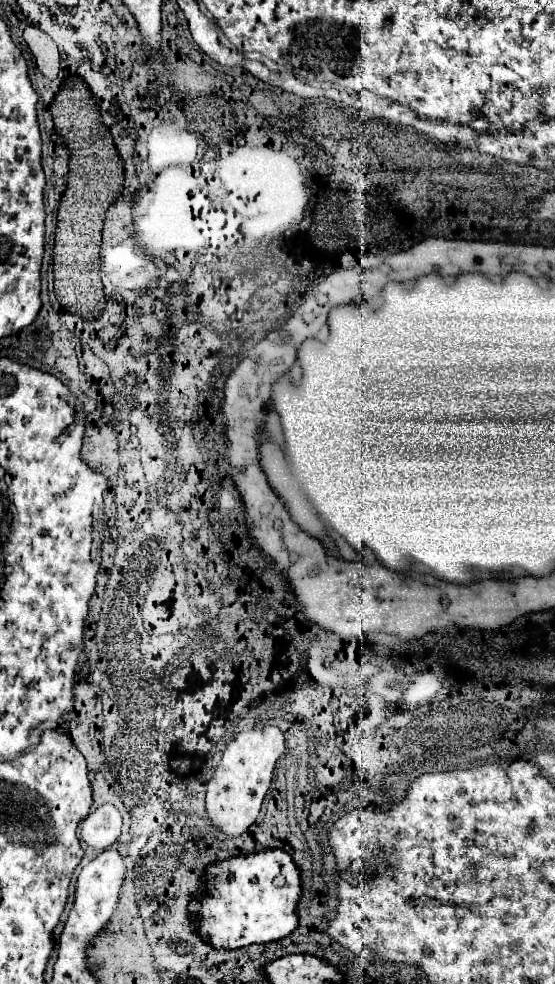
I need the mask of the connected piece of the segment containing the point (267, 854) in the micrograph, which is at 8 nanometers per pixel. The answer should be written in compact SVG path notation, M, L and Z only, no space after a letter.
M266 849L248 855L236 855L232 859L220 859L210 863L202 875L202 891L198 897L190 899L188 913L194 923L196 935L210 943L214 949L240 949L252 943L270 943L290 935L298 927L296 905L302 895L300 891L300 871L290 859L290 855L282 849Z

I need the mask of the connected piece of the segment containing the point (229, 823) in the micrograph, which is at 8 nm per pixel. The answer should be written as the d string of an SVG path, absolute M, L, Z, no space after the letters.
M262 727L256 731L242 731L228 743L220 765L216 767L206 791L206 815L212 825L226 837L246 833L260 813L264 795L272 783L272 771L284 753L284 735L278 727Z

